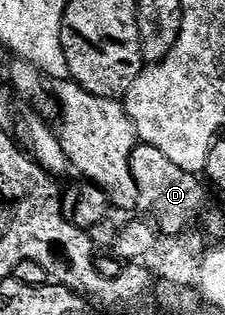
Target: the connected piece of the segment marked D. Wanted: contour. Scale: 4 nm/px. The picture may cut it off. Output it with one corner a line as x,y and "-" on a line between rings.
141,143
133,150
131,170
132,186
139,189
140,210
143,209
150,215
148,218
162,236
179,235
190,230
194,226
193,218
197,214
198,218
206,210
206,184
201,184
194,172
179,169
179,165
175,165
175,161
169,160
162,151
155,149
155,145

